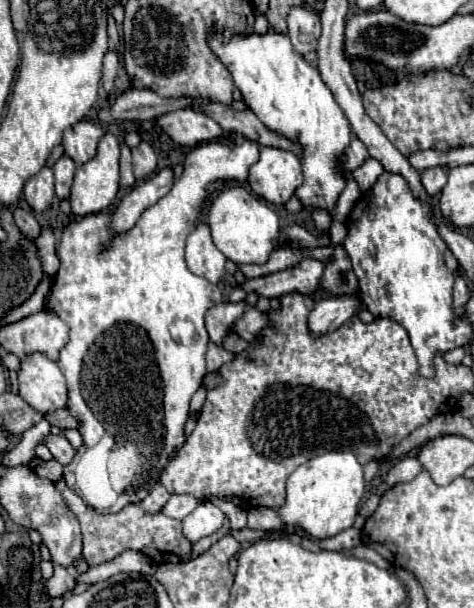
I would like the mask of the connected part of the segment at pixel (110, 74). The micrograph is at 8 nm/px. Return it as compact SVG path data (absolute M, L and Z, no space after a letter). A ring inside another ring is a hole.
M107 52L107 56L105 56L105 60L103 60L103 78L101 78L101 84L103 84L103 90L105 90L105 94L107 94L107 98L111 100L111 98L115 98L115 78L117 78L117 72L119 72L119 58L117 58L117 54L115 52Z

